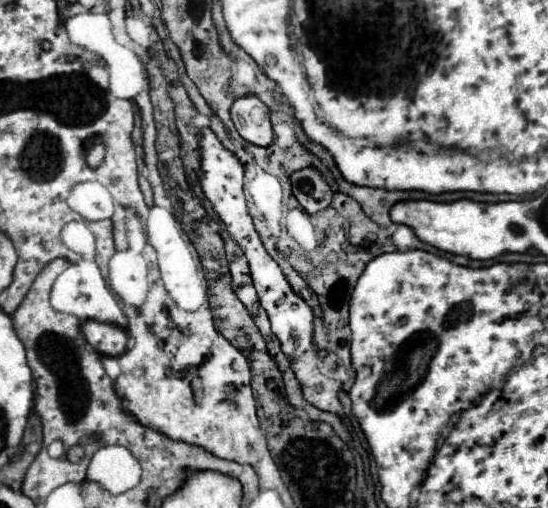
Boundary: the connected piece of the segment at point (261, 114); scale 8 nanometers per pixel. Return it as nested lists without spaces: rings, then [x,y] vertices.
[[[257,97],[237,99],[231,107],[231,119],[245,141],[257,147],[269,147],[273,143],[269,109]]]

